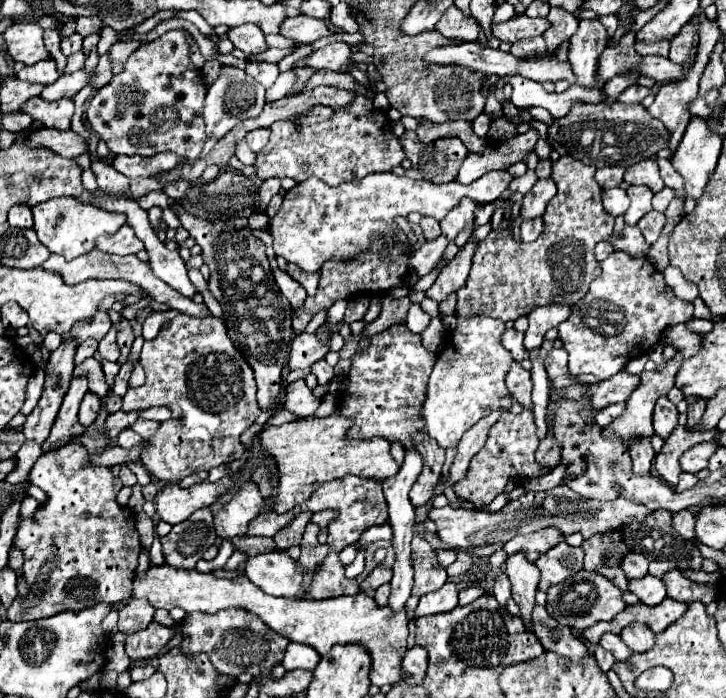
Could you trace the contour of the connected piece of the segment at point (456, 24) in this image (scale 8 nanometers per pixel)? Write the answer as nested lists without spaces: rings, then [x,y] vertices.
[[[451,5],[435,27],[445,39],[463,39],[463,41],[477,41],[479,39],[479,23],[473,17],[465,17],[455,5]]]

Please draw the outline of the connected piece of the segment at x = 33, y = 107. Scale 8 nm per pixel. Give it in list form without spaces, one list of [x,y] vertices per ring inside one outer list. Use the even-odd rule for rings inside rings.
[[[31,97],[27,103],[21,107],[23,113],[31,115],[35,121],[41,121],[43,127],[55,127],[61,131],[71,129],[71,117],[73,117],[73,99],[63,99],[63,101],[39,101],[37,97]]]

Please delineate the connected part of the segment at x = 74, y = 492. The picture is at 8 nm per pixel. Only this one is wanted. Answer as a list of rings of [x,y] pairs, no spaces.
[[[69,443],[61,449],[43,453],[33,469],[31,483],[47,493],[47,503],[39,507],[33,517],[21,521],[13,545],[23,549],[25,563],[17,571],[19,597],[7,609],[9,621],[35,621],[53,617],[61,611],[81,611],[97,603],[117,603],[131,595],[133,573],[137,567],[137,555],[141,551],[139,533],[135,529],[135,515],[131,509],[119,507],[115,497],[121,489],[119,479],[113,477],[111,469],[99,469],[87,465],[87,449],[81,443]]]

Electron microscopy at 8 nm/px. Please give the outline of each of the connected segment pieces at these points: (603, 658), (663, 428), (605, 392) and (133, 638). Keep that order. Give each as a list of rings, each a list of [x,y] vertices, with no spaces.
[[[595,645],[595,649],[593,649],[593,657],[595,657],[595,661],[599,663],[599,667],[607,673],[611,667],[613,667],[613,663],[615,663],[615,659],[613,659],[613,655],[609,655],[601,645]]]
[[[659,397],[655,403],[655,411],[653,411],[655,433],[661,439],[667,439],[677,425],[677,417],[679,417],[679,411],[677,411],[675,403],[671,403],[667,397]]]
[[[619,371],[611,379],[605,379],[599,383],[589,383],[587,385],[589,403],[581,403],[581,407],[601,409],[611,403],[627,401],[627,397],[631,395],[631,389],[635,389],[635,385],[639,385],[639,377],[635,377],[627,371]]]
[[[151,621],[147,625],[147,629],[141,629],[133,635],[127,635],[125,651],[131,659],[157,657],[167,647],[167,643],[173,639],[173,635],[175,635],[175,629],[169,629],[157,621]]]

